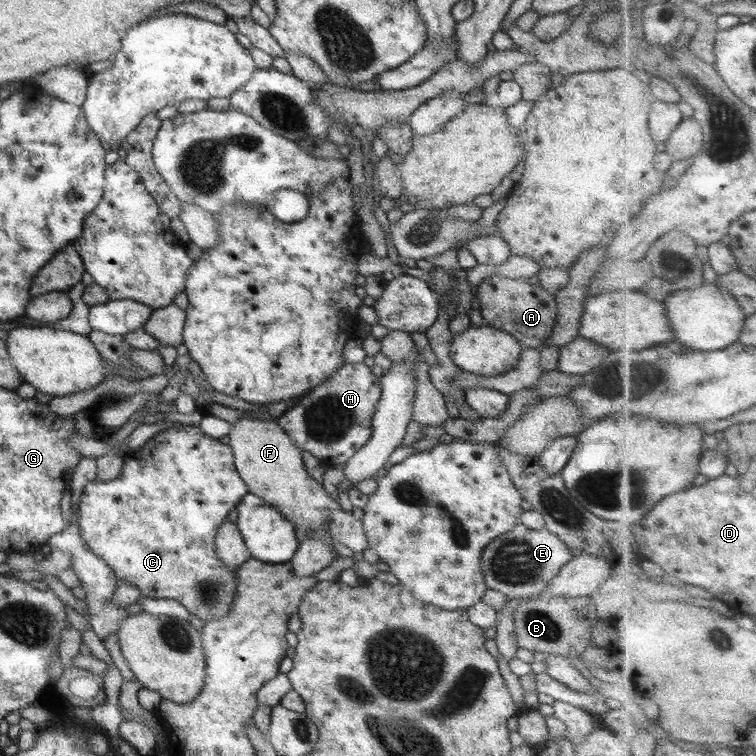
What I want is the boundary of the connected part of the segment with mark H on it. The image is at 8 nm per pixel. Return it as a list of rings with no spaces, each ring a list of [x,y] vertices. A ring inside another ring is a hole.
[[[346,363],[326,382],[308,390],[276,418],[293,443],[332,466],[344,464],[372,434],[372,417],[381,397],[379,378],[365,363]]]

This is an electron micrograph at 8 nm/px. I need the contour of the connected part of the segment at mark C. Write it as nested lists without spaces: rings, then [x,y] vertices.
[[[176,424],[176,426],[168,428],[168,430],[158,432],[140,450],[132,450],[125,453],[122,472],[114,477],[114,480],[98,480],[96,477],[93,481],[89,481],[80,496],[80,506],[78,506],[76,514],[73,512],[74,517],[72,516],[71,522],[76,520],[81,538],[87,542],[90,551],[115,573],[117,579],[128,580],[128,582],[134,584],[139,588],[142,596],[176,600],[184,605],[192,616],[196,616],[205,622],[210,622],[214,617],[218,619],[218,617],[228,613],[228,609],[234,603],[234,591],[236,591],[236,583],[238,583],[235,578],[235,570],[226,569],[216,557],[216,544],[213,539],[217,534],[218,528],[227,520],[229,512],[237,508],[242,498],[248,493],[249,489],[246,487],[246,482],[242,480],[236,470],[232,449],[227,444],[220,442],[219,439],[206,436],[198,426]]]

